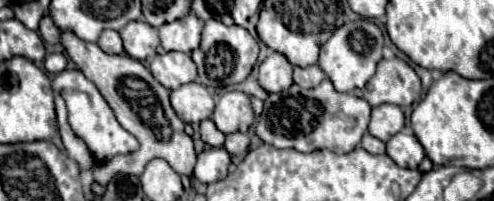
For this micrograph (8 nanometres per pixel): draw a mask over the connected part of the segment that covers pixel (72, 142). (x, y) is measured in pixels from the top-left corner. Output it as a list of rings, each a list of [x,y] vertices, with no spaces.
[[[55,94],[55,108],[57,108],[57,122],[59,122],[59,132],[65,144],[67,154],[79,164],[81,170],[89,170],[93,164],[93,156],[87,148],[87,144],[83,140],[79,140],[79,136],[75,136],[75,132],[71,132],[69,120],[67,120],[67,108],[65,108],[65,100],[59,94]]]

